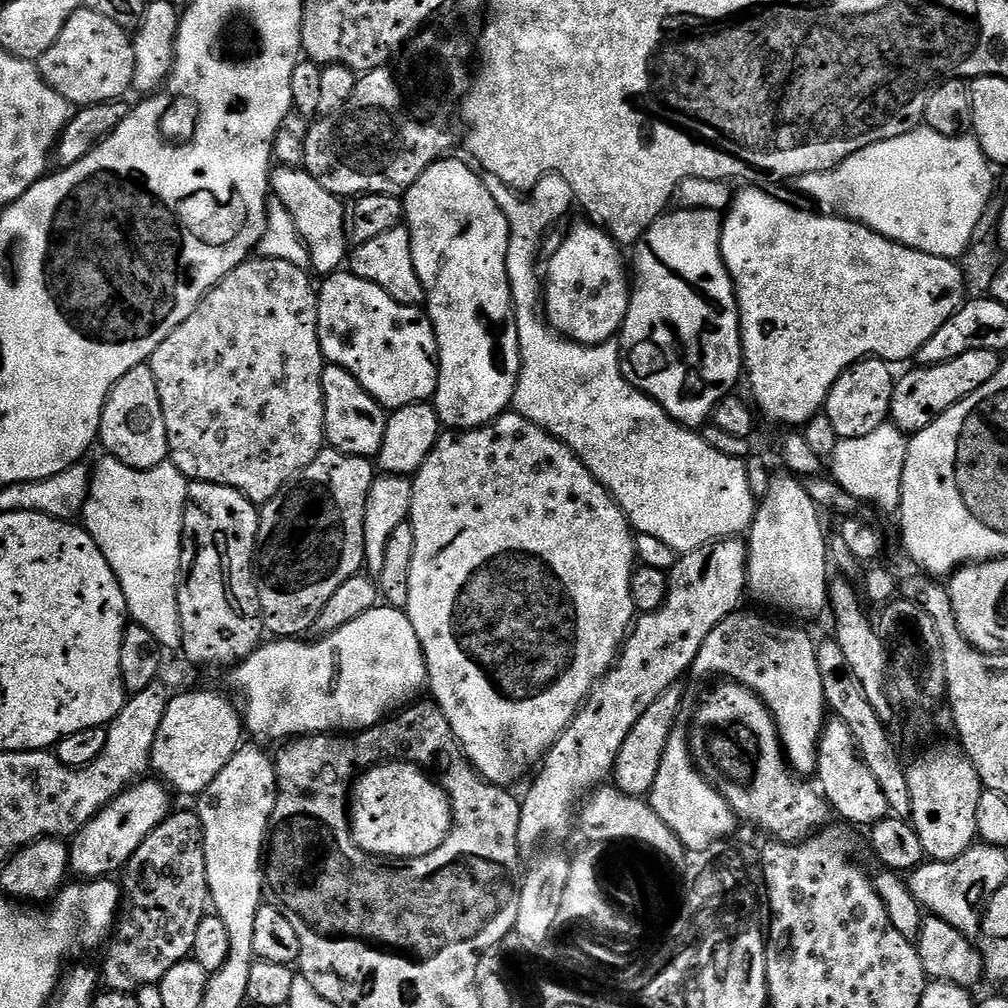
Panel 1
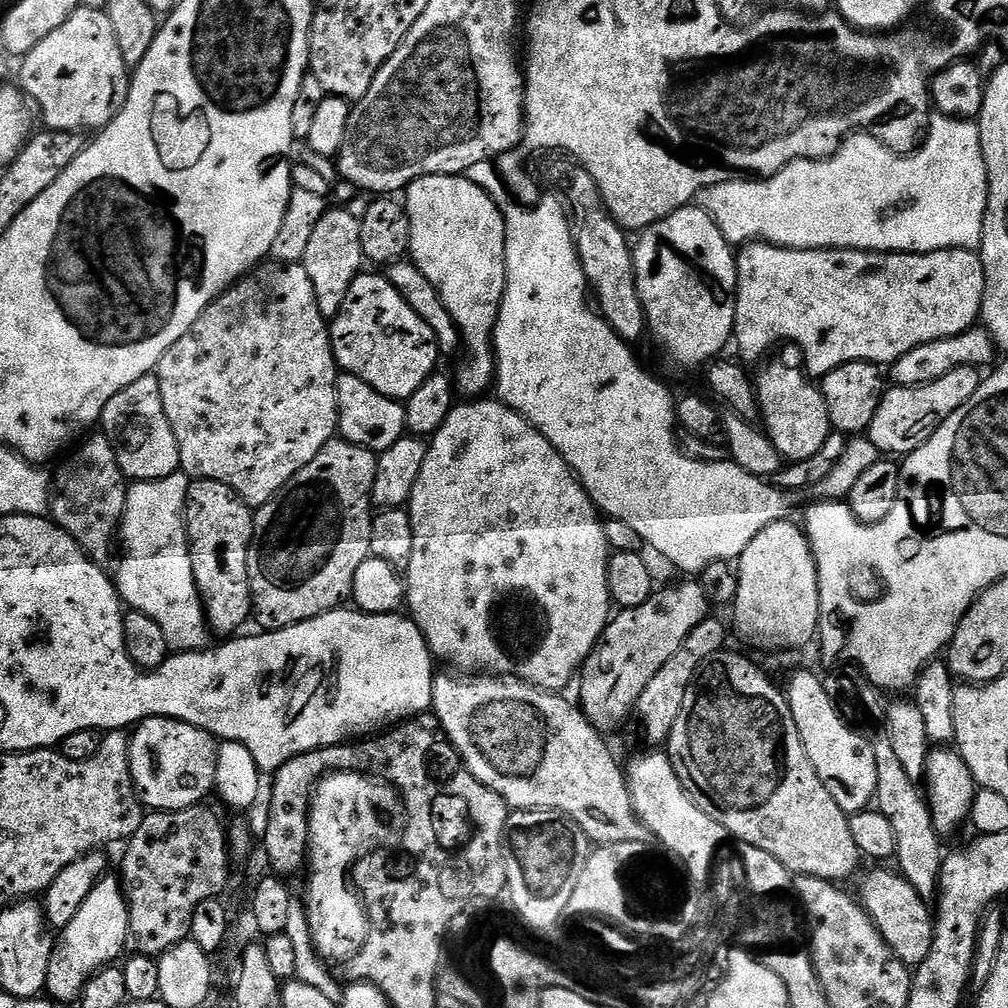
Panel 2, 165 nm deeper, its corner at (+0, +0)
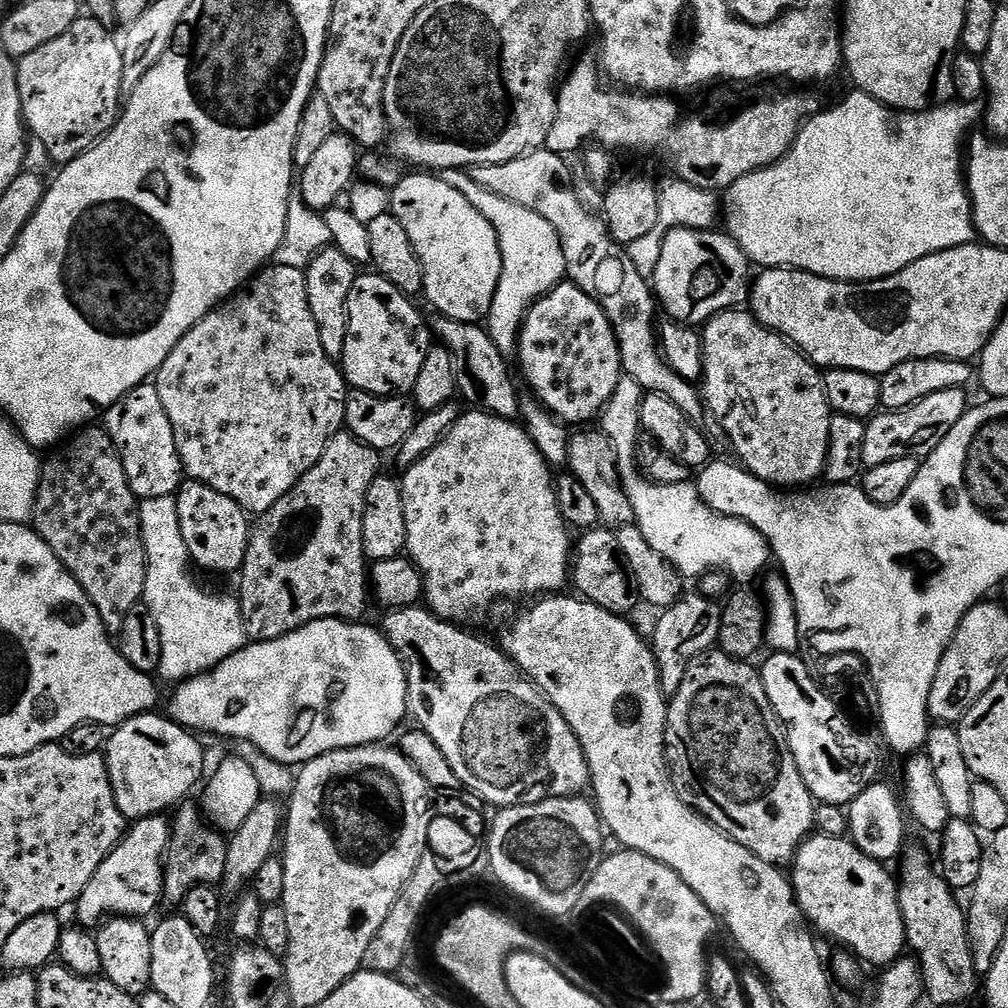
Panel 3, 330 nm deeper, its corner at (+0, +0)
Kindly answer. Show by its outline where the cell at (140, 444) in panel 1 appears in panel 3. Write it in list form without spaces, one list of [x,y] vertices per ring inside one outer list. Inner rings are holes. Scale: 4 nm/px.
[[[145,382],[131,388],[121,400],[109,406],[103,416],[103,427],[108,429],[120,455],[132,493],[141,501],[175,496],[182,483],[182,465],[174,442],[174,426],[170,426],[166,406],[162,406],[162,398],[158,398],[155,383]]]

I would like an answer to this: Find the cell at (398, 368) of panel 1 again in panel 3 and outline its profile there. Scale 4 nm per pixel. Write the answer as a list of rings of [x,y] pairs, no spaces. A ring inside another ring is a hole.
[[[379,274],[357,275],[348,299],[348,329],[342,371],[349,389],[394,396],[415,389],[429,347],[424,320],[413,301]]]

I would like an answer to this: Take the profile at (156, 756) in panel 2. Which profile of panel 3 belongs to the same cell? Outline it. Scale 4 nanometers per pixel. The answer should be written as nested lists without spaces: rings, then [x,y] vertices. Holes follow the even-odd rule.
[[[149,710],[141,716],[131,716],[109,735],[106,745],[108,777],[114,798],[124,817],[132,822],[142,816],[163,813],[163,808],[170,807],[175,800],[183,801],[183,796],[196,783],[199,785],[205,775],[203,743],[197,737],[195,740],[183,723],[156,714]]]

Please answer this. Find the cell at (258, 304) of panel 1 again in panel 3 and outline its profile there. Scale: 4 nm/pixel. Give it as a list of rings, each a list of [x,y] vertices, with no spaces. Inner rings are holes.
[[[273,263],[271,266],[261,268],[247,284],[233,292],[227,300],[217,304],[189,332],[185,333],[183,338],[172,347],[160,369],[154,373],[158,398],[162,398],[162,406],[166,406],[170,426],[174,426],[174,442],[178,446],[180,463],[187,479],[202,482],[218,490],[218,494],[226,494],[234,498],[234,502],[238,502],[249,514],[270,510],[270,506],[274,506],[278,498],[285,496],[314,467],[318,458],[322,458],[330,438],[345,427],[344,411],[350,389],[337,361],[330,359],[326,350],[322,350],[322,338],[318,338],[318,322],[314,322],[314,314],[310,312],[307,281],[307,275],[294,266]]]

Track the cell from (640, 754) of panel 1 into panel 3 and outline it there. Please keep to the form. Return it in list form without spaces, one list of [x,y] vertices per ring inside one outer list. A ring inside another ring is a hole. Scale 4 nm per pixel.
[[[691,592],[683,595],[676,605],[659,613],[660,621],[650,635],[650,647],[660,671],[660,685],[668,698],[682,686],[682,678],[686,678],[693,660],[705,655],[720,638],[721,605]]]

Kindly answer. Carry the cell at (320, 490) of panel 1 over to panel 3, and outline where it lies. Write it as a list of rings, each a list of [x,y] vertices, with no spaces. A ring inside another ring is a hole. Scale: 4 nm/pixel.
[[[341,430],[330,438],[322,458],[302,479],[292,487],[270,510],[255,517],[254,527],[248,537],[244,565],[240,567],[240,592],[238,599],[244,615],[244,625],[253,641],[273,640],[288,632],[298,630],[315,620],[360,618],[364,603],[370,600],[366,583],[366,557],[362,542],[364,517],[364,492],[381,471],[381,453]]]

